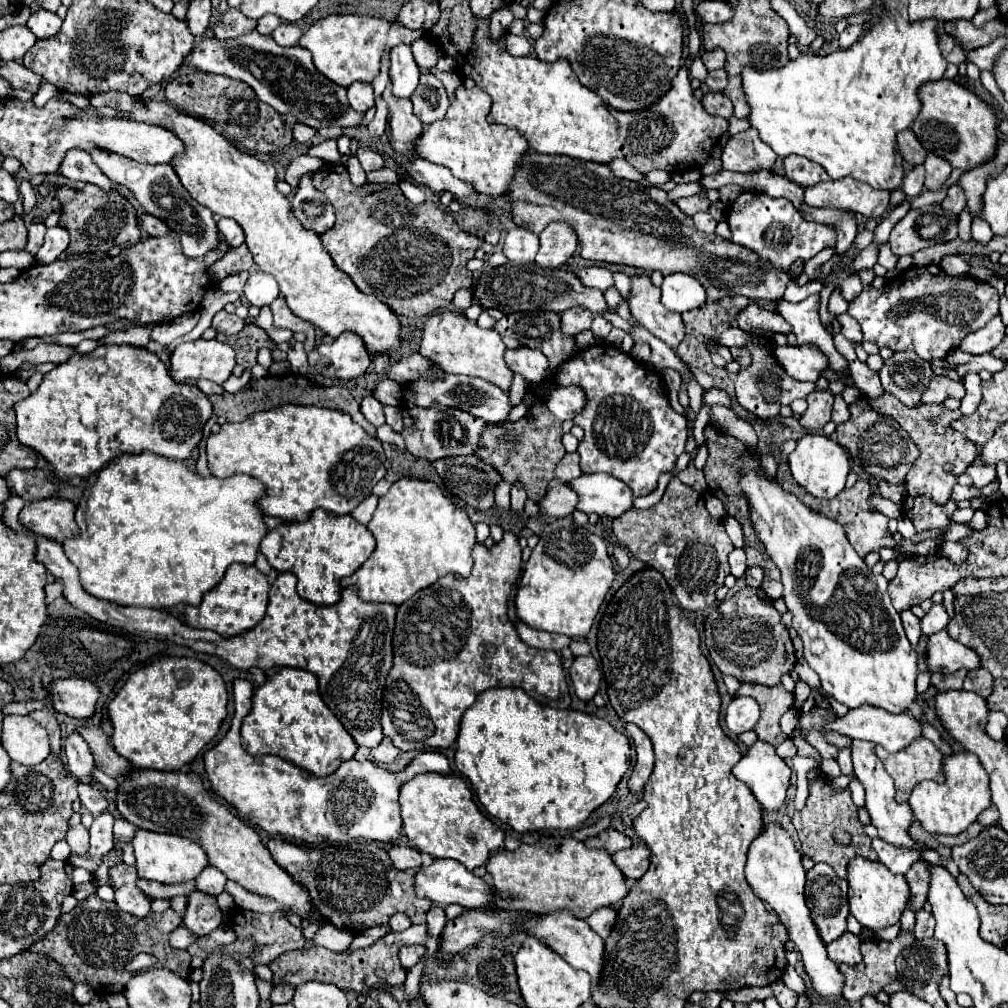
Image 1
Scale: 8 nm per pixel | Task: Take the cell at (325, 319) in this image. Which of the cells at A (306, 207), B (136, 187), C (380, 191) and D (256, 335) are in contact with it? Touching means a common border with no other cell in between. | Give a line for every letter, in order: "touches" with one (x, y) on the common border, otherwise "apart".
A: touches (300, 221)
B: touches (187, 191)
C: touches (352, 280)
D: apart

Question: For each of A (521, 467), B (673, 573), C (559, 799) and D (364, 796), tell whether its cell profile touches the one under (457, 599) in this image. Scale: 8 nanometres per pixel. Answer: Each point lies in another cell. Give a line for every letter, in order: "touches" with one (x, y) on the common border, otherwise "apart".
A: apart
B: apart
C: touches (505, 687)
D: touches (431, 749)

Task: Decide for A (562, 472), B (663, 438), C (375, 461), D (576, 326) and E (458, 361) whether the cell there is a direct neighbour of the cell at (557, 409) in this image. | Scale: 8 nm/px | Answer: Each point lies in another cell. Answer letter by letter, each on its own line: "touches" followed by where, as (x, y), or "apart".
A: apart
B: touches (584, 396)
C: apart
D: apart
E: apart

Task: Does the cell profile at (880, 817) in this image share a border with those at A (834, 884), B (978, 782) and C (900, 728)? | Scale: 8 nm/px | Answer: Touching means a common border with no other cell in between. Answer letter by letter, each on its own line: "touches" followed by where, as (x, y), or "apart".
A: apart
B: touches (911, 809)
C: touches (865, 741)

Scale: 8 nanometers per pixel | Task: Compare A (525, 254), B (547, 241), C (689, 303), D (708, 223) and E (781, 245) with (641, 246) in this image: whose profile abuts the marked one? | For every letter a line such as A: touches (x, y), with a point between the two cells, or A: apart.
A: touches (527, 228)
B: touches (563, 222)
C: touches (694, 278)
D: touches (701, 230)
E: touches (758, 254)

